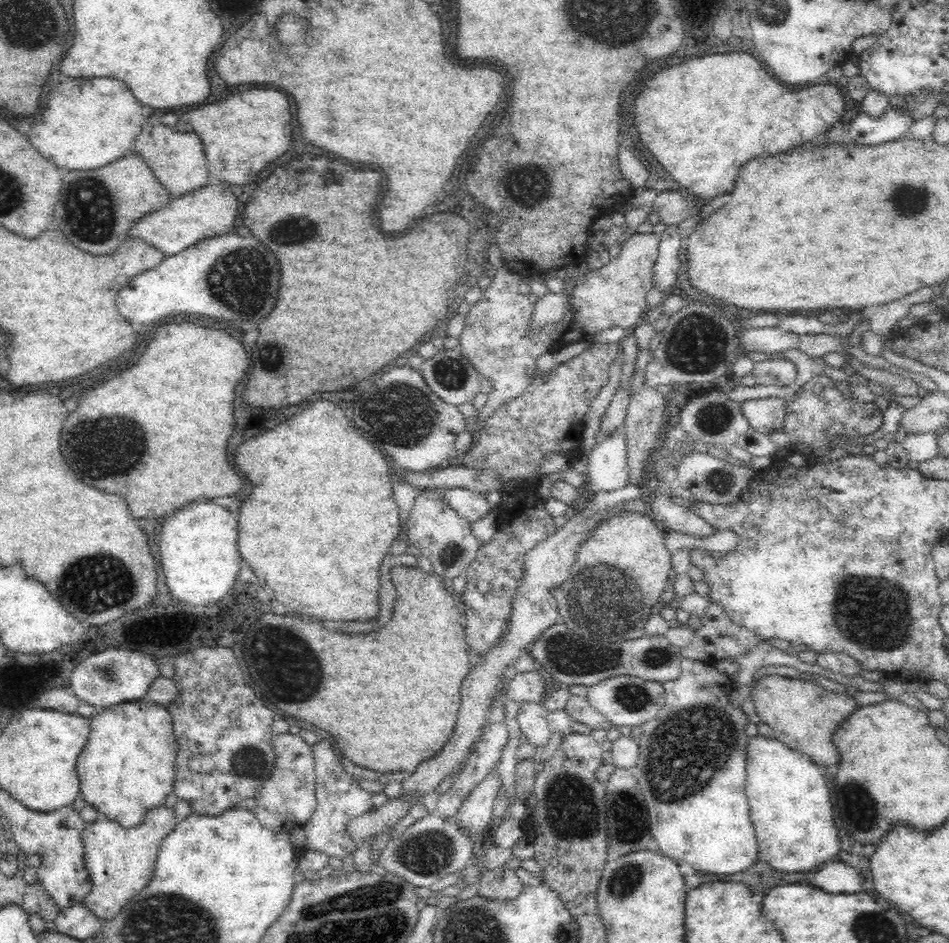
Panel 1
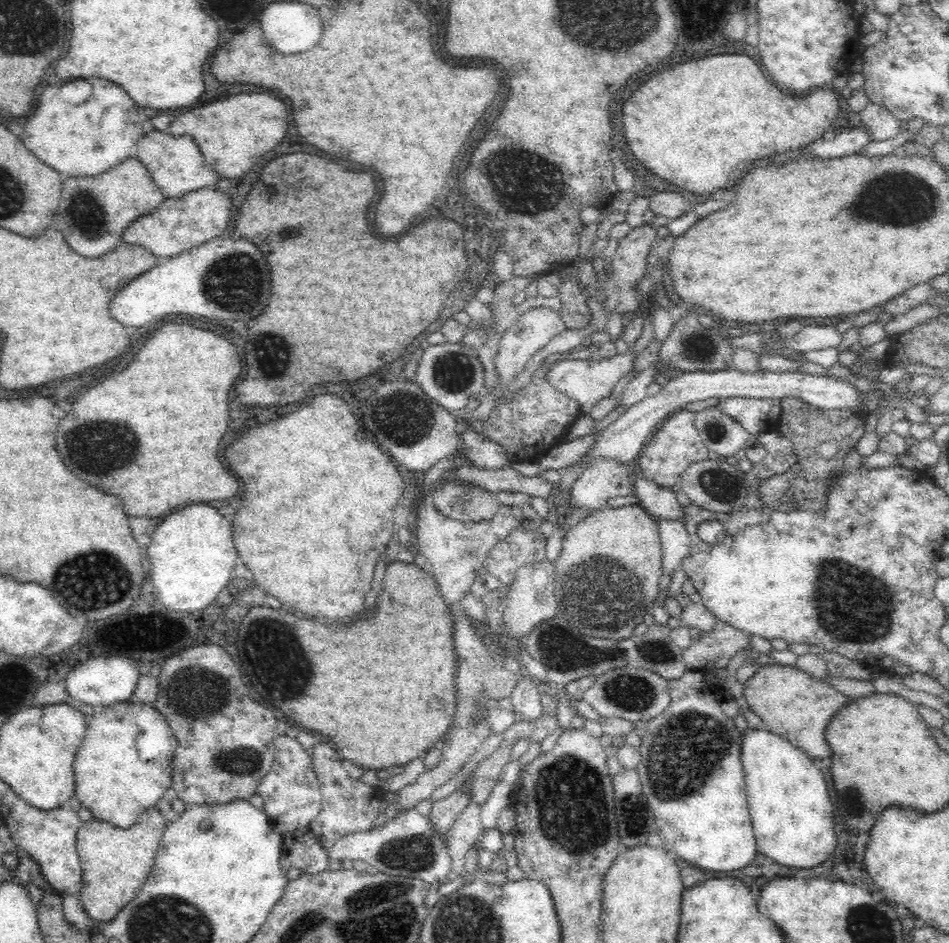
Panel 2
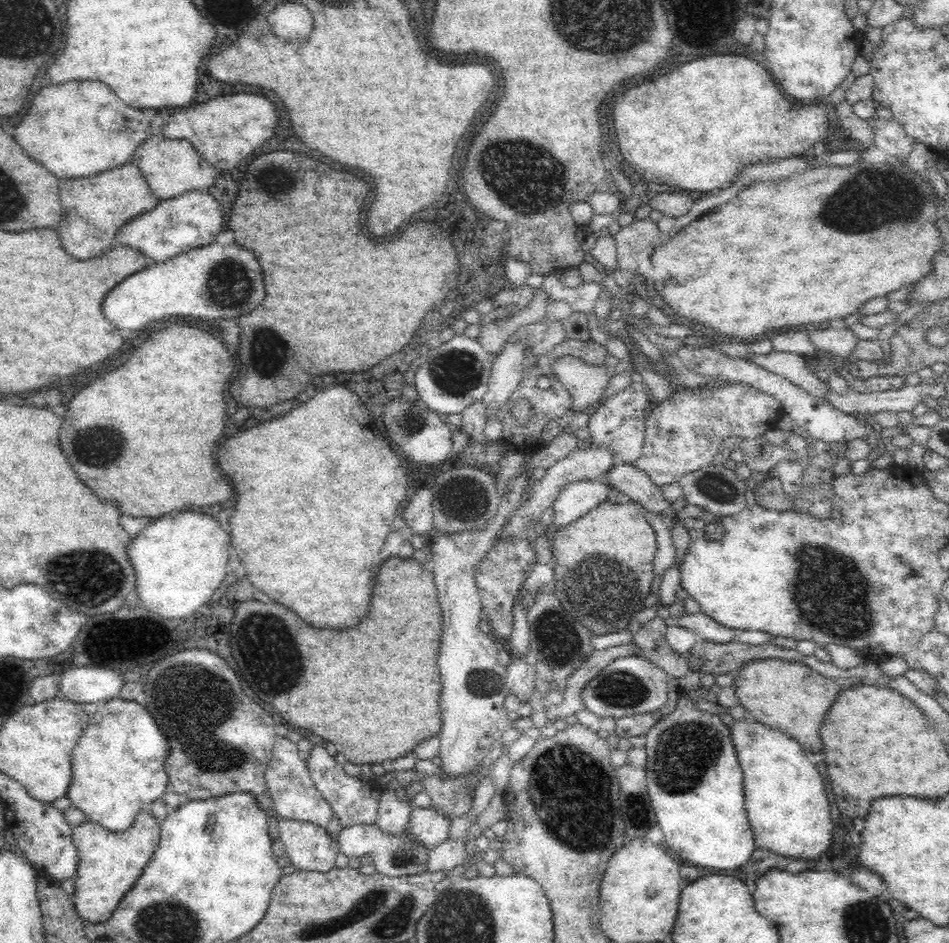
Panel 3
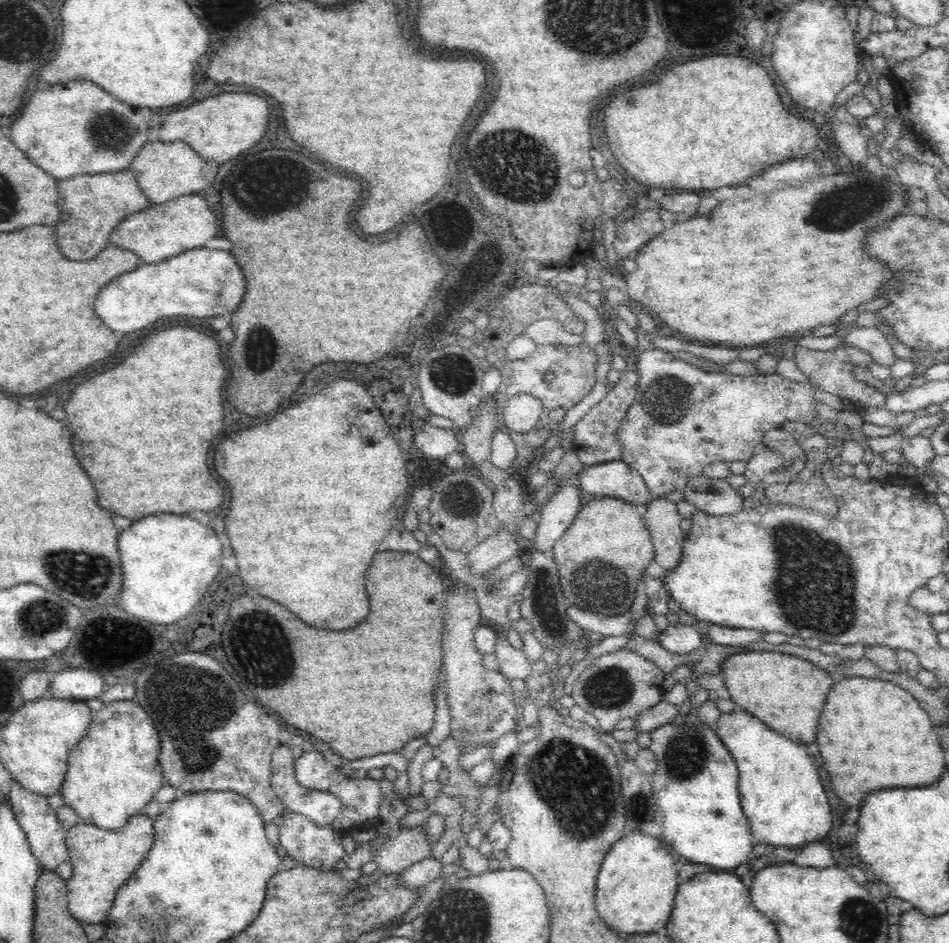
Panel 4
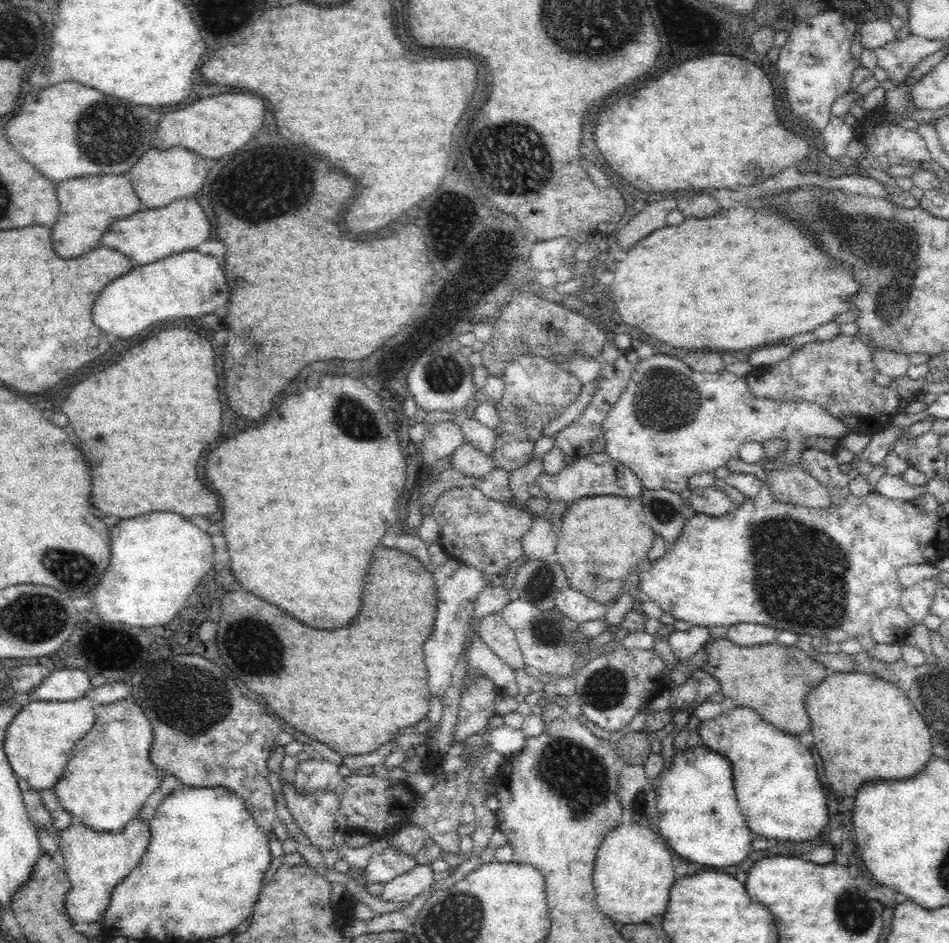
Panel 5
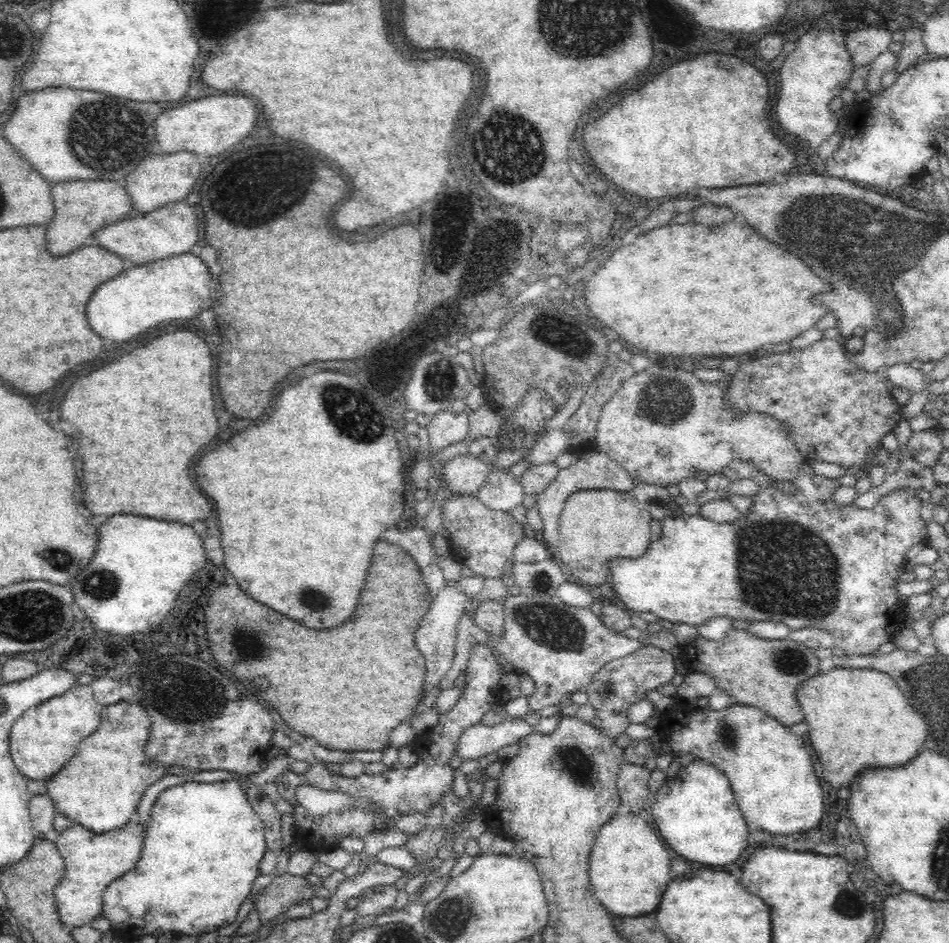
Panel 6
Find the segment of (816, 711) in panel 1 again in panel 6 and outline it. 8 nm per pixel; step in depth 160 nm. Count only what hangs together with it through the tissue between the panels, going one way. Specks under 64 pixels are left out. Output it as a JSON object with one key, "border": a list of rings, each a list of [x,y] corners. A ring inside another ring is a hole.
{"border":[[[733,628],[726,636],[717,641],[698,636],[686,643],[684,650],[677,650],[677,652],[684,652],[685,662],[688,662],[688,666],[696,672],[702,672],[713,678],[717,688],[732,697],[734,702],[759,708],[787,727],[803,722],[804,715],[795,696],[796,687],[804,680],[808,680],[810,676],[818,674],[818,662],[820,662],[815,651],[807,647],[805,643],[790,638],[766,640],[755,634],[750,634],[746,629]]]}

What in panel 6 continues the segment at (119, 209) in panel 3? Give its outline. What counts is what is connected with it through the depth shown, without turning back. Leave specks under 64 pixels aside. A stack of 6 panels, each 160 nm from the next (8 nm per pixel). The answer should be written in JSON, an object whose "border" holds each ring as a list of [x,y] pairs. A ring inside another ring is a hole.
{"border":[[[80,180],[80,182],[60,182],[56,184],[52,190],[52,198],[54,198],[54,208],[56,208],[54,218],[50,224],[46,224],[46,242],[48,242],[48,250],[50,254],[54,256],[64,256],[72,250],[78,248],[78,244],[90,244],[90,238],[94,232],[104,228],[112,222],[118,222],[118,220],[124,220],[128,216],[128,212],[132,210],[132,204],[130,204],[130,196],[128,192],[118,186],[118,182],[106,182],[106,180]]]}

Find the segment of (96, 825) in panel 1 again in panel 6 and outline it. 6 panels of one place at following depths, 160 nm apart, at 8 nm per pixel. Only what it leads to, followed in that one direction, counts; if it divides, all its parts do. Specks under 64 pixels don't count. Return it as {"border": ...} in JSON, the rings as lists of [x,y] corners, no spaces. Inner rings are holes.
{"border":[[[133,819],[122,828],[93,834],[81,824],[74,822],[58,835],[55,845],[64,861],[62,880],[54,890],[55,904],[62,925],[81,927],[99,918],[103,910],[104,890],[138,862],[145,834],[144,822]]]}

